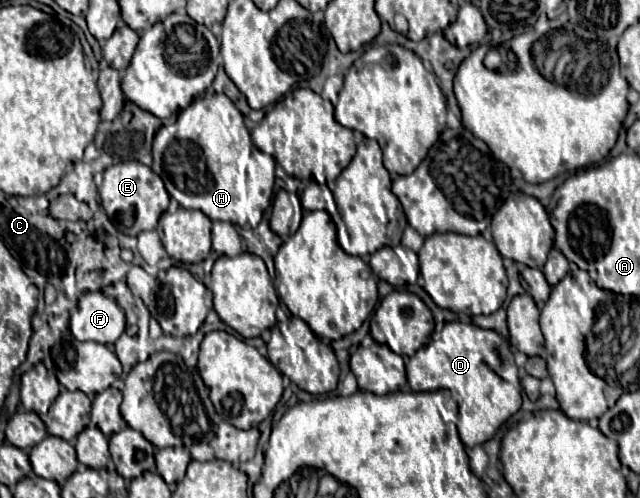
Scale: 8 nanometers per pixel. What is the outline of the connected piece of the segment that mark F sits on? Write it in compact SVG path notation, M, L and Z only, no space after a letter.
M84 293L70 317L70 331L78 341L114 343L126 327L124 311L104 293Z

